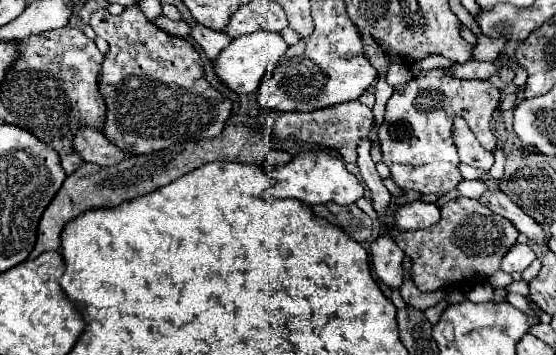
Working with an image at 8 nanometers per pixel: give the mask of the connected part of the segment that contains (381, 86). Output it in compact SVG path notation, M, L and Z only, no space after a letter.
M383 74L383 76L379 76L379 78L377 78L377 82L375 82L375 98L377 98L377 102L375 102L375 110L373 110L375 120L377 120L377 126L381 126L381 122L383 122L385 104L387 104L387 100L391 98L391 94L393 94L393 86L389 86L389 84L387 84L385 74Z

